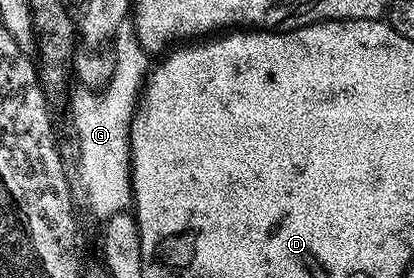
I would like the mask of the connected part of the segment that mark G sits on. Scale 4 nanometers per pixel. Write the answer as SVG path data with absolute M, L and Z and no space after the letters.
M131 21L124 22L118 28L114 49L114 76L103 90L97 92L76 88L72 94L72 130L76 133L74 186L97 220L127 211L133 205L128 133L150 69L150 55L136 38L136 27Z

